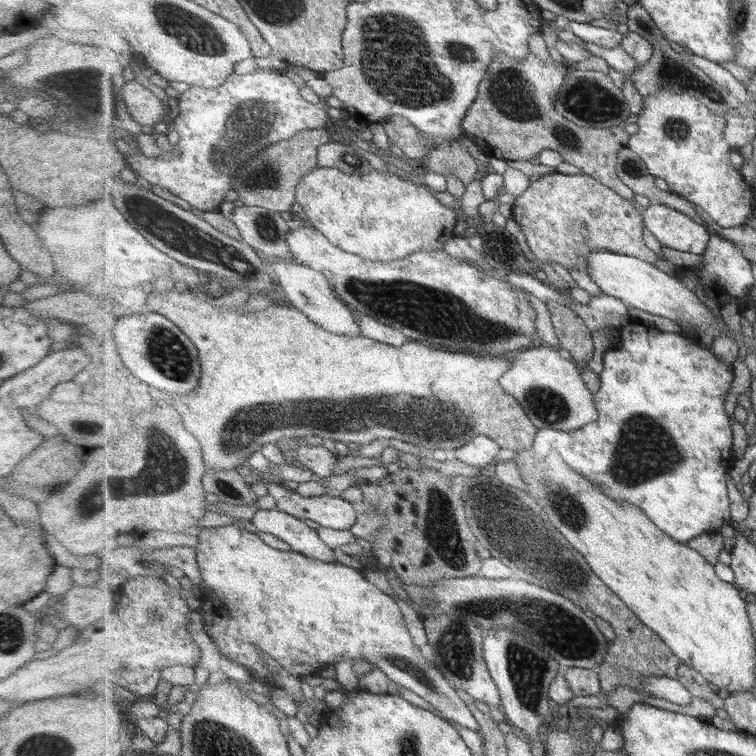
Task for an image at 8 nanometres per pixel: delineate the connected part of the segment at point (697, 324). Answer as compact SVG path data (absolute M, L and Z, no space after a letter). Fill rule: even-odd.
M598 251L587 258L587 272L604 294L621 299L628 307L633 307L650 313L651 315L670 319L675 323L690 324L689 334L710 334L713 338L722 341L732 341L738 346L743 346L745 334L743 330L733 333L725 320L719 318L705 306L697 294L689 289L683 281L666 274L656 268L653 263L633 255L614 254L608 251Z

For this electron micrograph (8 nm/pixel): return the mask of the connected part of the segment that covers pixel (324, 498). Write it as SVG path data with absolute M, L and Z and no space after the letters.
M265 484L268 493L276 499L279 510L305 520L311 519L321 527L351 531L357 522L359 507L343 498L329 494L301 497L283 484Z

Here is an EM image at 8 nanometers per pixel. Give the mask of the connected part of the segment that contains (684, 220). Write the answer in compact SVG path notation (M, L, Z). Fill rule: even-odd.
M651 203L643 212L646 228L661 246L703 255L712 240L710 229L684 212L661 203Z

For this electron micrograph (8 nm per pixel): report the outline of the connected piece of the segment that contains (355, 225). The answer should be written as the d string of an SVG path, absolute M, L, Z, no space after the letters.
M319 166L312 174L305 176L296 191L296 202L302 208L302 211L306 214L307 218L310 220L313 227L320 230L325 236L327 236L330 242L333 242L334 246L340 247L344 252L350 254L360 255L363 259L368 261L383 261L386 263L395 262L401 258L401 260L411 256L413 252L419 251L435 251L443 250L445 244L455 238L457 222L457 212L453 212L454 207L447 208L443 206L428 188L423 188L423 186L417 186L413 182L403 180L400 176L394 176L388 172L376 172L374 170L369 176L361 176L355 174L344 174L341 170L336 168L327 168Z

